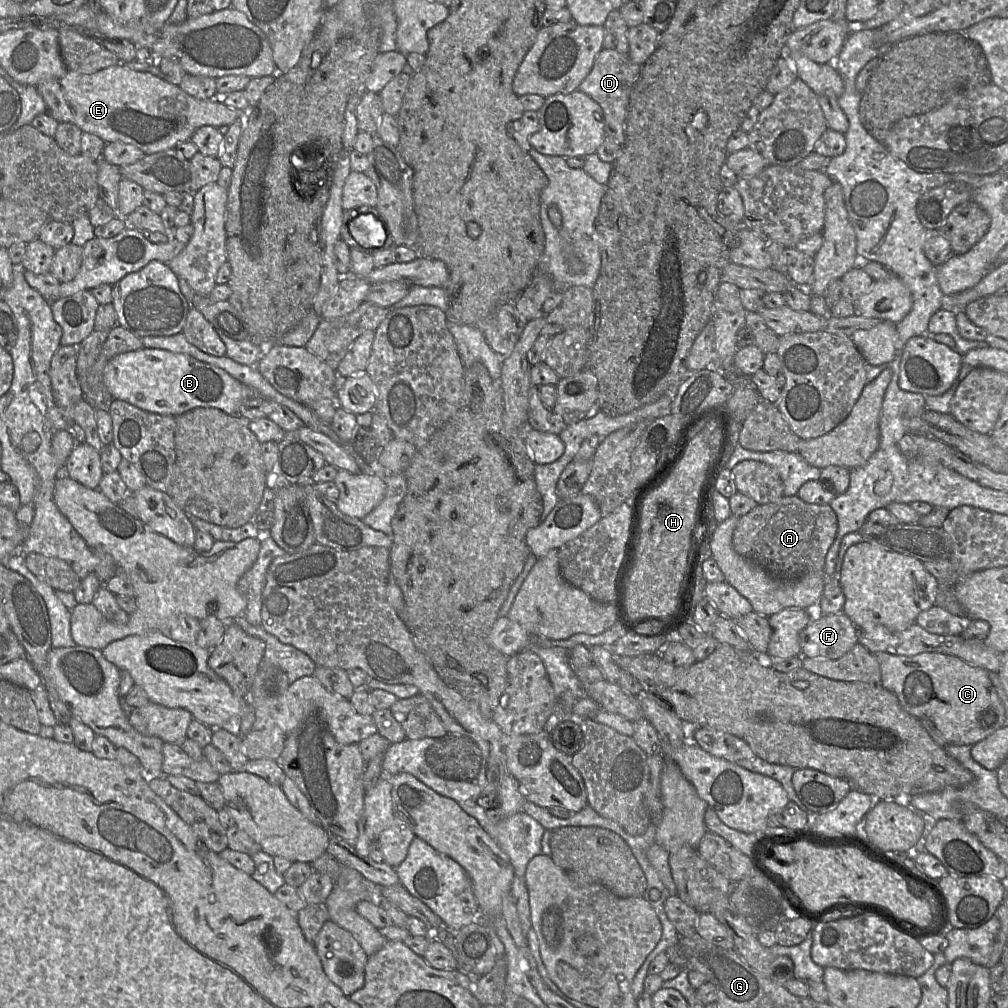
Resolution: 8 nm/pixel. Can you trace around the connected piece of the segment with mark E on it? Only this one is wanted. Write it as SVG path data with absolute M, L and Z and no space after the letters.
M122 63L104 68L92 74L68 70L61 79L48 79L36 86L46 104L46 113L58 122L69 122L83 132L100 137L105 143L123 142L142 150L145 154L174 149L179 143L189 141L194 132L202 126L230 126L241 119L247 110L236 110L220 99L197 99L163 78L149 72L126 67Z

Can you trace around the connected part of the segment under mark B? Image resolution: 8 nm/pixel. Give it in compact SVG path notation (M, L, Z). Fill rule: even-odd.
M146 347L109 360L103 371L103 382L114 399L126 401L145 411L172 416L200 407L241 416L241 404L252 396L260 396L221 368L187 354Z

